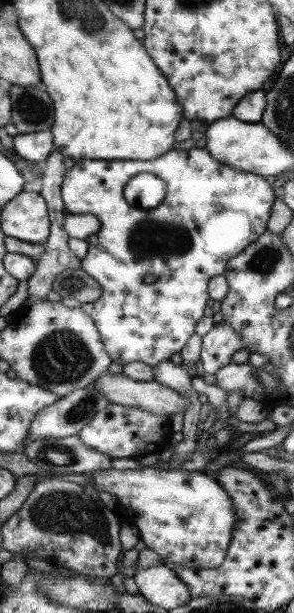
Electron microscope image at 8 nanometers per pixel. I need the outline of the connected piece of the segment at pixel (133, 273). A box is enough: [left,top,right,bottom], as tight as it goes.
[61,147,277,367]

